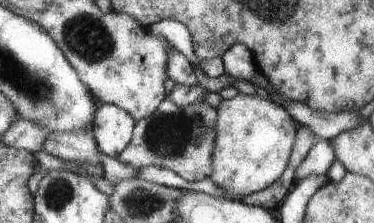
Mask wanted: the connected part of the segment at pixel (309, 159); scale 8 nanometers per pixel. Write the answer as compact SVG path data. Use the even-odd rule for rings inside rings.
M320 140L315 143L306 157L302 159L300 167L296 169L294 186L308 175L326 175L334 161L336 161L336 153L334 153L332 143L328 143L328 140Z

